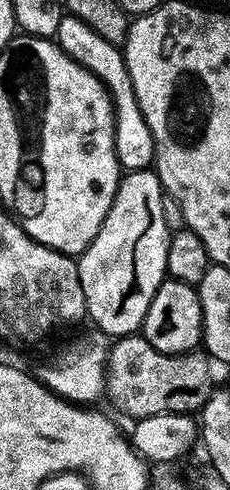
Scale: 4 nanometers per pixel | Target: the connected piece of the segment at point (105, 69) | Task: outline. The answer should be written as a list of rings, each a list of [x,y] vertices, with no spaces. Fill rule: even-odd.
[[[64,16],[59,21],[56,41],[60,49],[76,64],[80,64],[88,72],[92,72],[106,86],[114,103],[114,140],[116,142],[117,158],[123,171],[136,172],[147,170],[153,165],[155,142],[152,140],[151,129],[143,120],[139,102],[132,88],[131,77],[126,68],[126,57],[117,46],[108,44],[104,36],[96,36],[88,24],[75,18]]]

